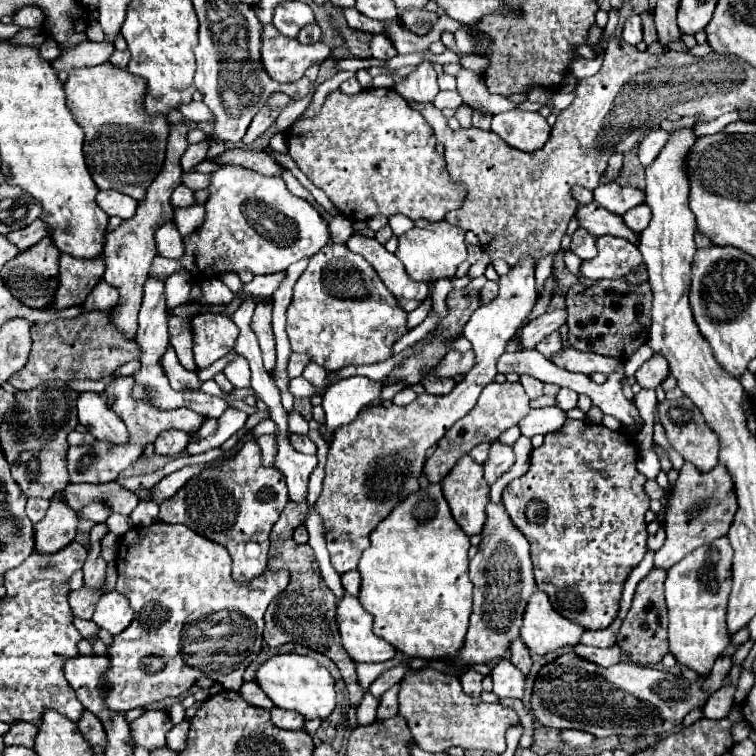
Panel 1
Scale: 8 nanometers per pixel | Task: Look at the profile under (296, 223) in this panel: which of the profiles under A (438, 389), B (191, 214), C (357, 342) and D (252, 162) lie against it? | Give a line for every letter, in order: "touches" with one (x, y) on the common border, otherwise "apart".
A: apart
B: touches (200, 225)
C: touches (320, 249)
D: touches (251, 170)

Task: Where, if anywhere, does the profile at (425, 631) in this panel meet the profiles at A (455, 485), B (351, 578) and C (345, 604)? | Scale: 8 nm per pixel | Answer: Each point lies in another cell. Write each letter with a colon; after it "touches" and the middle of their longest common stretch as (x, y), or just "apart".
A: touches (451, 512)
B: touches (360, 581)
C: touches (372, 625)

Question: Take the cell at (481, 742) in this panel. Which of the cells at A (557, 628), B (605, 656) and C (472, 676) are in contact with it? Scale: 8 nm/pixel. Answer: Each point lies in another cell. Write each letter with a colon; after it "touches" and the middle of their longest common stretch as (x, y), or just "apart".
A: apart
B: apart
C: touches (464, 691)

